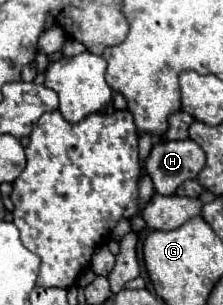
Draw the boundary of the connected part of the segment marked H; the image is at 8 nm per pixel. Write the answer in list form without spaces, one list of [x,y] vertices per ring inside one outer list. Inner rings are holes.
[[[192,139],[158,141],[152,147],[144,169],[150,175],[156,193],[174,195],[184,181],[198,177],[204,163],[206,155]]]

